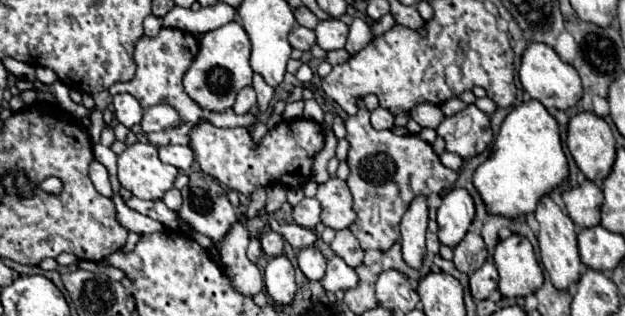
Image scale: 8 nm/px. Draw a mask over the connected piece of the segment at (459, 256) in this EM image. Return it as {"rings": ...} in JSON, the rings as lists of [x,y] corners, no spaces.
{"rings":[[[467,232],[465,238],[453,248],[453,252],[455,252],[455,256],[453,256],[455,268],[469,276],[475,270],[479,270],[487,260],[487,250],[485,250],[483,238],[475,232]]]}

